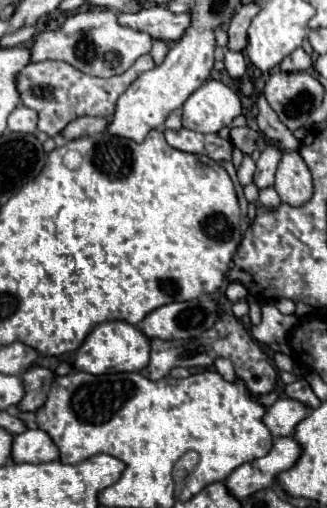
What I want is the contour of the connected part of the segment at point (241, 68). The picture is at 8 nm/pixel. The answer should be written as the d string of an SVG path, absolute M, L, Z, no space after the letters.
M224 49L224 65L226 65L226 73L236 81L242 79L246 73L246 61L244 61L244 55L240 51Z

